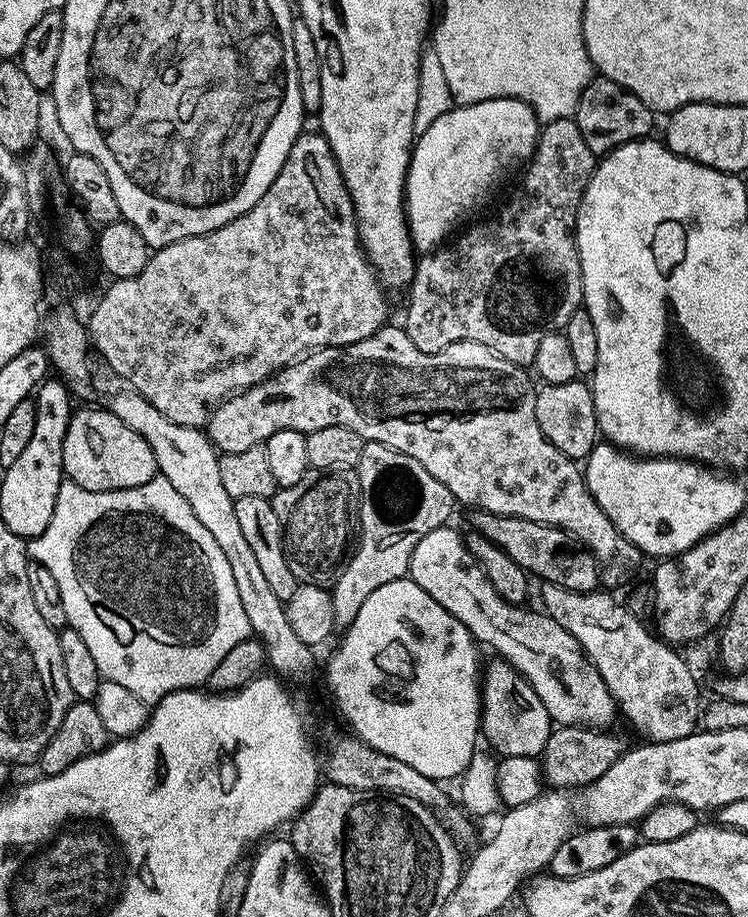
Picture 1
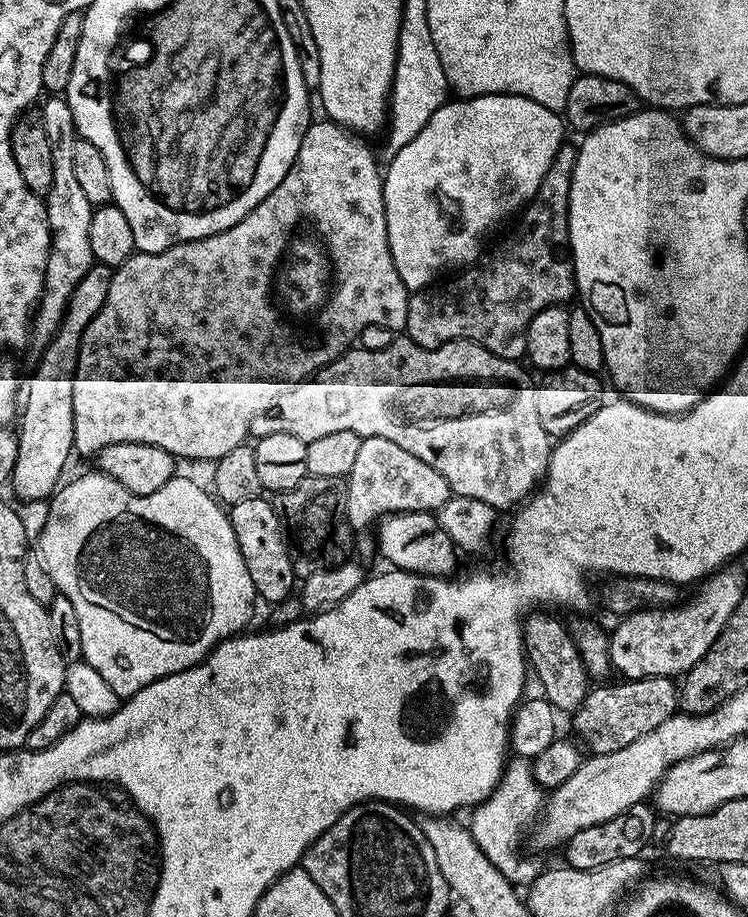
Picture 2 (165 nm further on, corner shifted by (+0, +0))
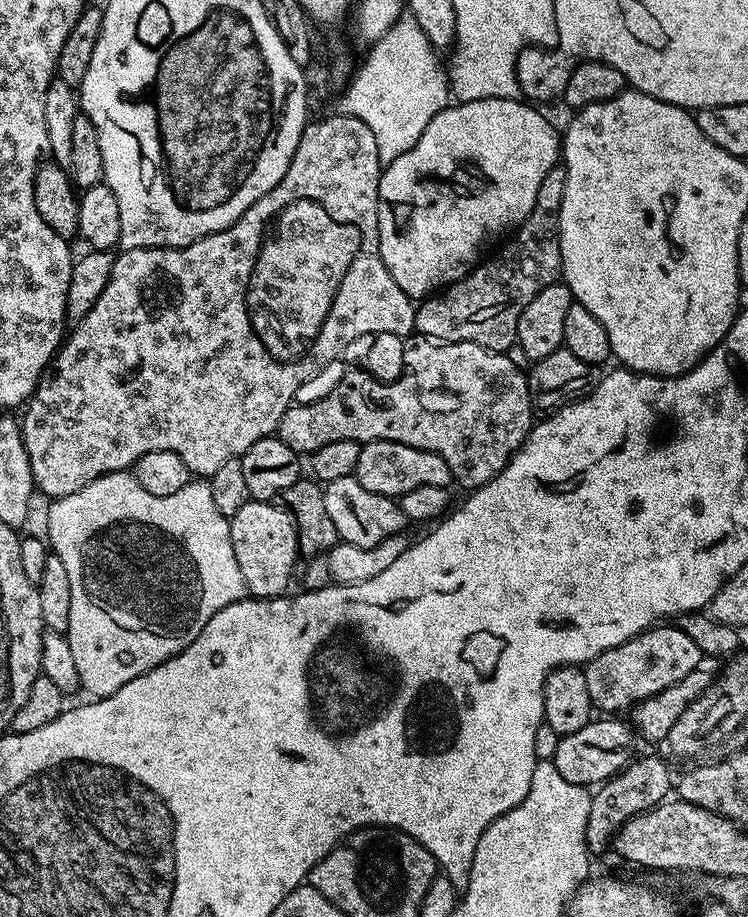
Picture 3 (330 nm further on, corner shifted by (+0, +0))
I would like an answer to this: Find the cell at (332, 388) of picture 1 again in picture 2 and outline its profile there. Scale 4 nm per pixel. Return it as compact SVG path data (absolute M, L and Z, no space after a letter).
M392 338L385 348L360 348L353 346L346 352L341 352L336 359L325 364L315 376L299 380L297 384L289 384L287 390L278 394L278 398L270 406L270 410L262 410L258 418L254 418L251 435L259 438L266 434L294 434L294 438L302 438L310 441L314 438L322 438L326 434L335 434L341 430L354 430L354 434L359 436L377 436L386 438L390 442L402 446L409 454L414 454L414 458L422 458L426 466L434 466L442 478L452 487L453 493L466 498L478 498L478 502L486 502L486 506L497 510L515 509L524 503L529 496L539 489L543 479L548 474L548 463L552 457L554 447L553 437L549 436L546 430L542 430L542 422L538 422L538 409L534 394L536 384L519 367L515 360L507 360L501 356L494 355L490 350L486 350L481 344L471 340L450 340L448 343L437 348L423 348L418 346L413 340L407 338Z

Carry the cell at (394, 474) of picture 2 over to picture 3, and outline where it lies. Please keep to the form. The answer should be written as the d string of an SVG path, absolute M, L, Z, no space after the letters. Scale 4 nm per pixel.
M372 440L361 447L355 477L366 490L393 498L418 490L418 486L448 488L453 483L450 466L446 466L438 454L389 440Z

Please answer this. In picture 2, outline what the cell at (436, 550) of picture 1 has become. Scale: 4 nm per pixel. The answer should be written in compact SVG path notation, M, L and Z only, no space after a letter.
M393 512L390 516L385 516L379 521L380 544L378 540L378 552L381 552L389 560L393 569L402 572L414 572L418 576L446 576L451 577L457 571L456 556L458 549L453 544L452 539L438 526L435 515L430 512Z

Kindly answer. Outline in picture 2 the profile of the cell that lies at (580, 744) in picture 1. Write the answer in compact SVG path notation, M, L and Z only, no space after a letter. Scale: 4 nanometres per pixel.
M673 677L621 679L619 683L604 684L601 688L593 687L582 706L571 713L572 728L576 731L575 739L593 756L614 754L614 750L622 750L622 746L638 742L642 734L650 734L650 730L662 726L666 718L677 715L680 694Z

